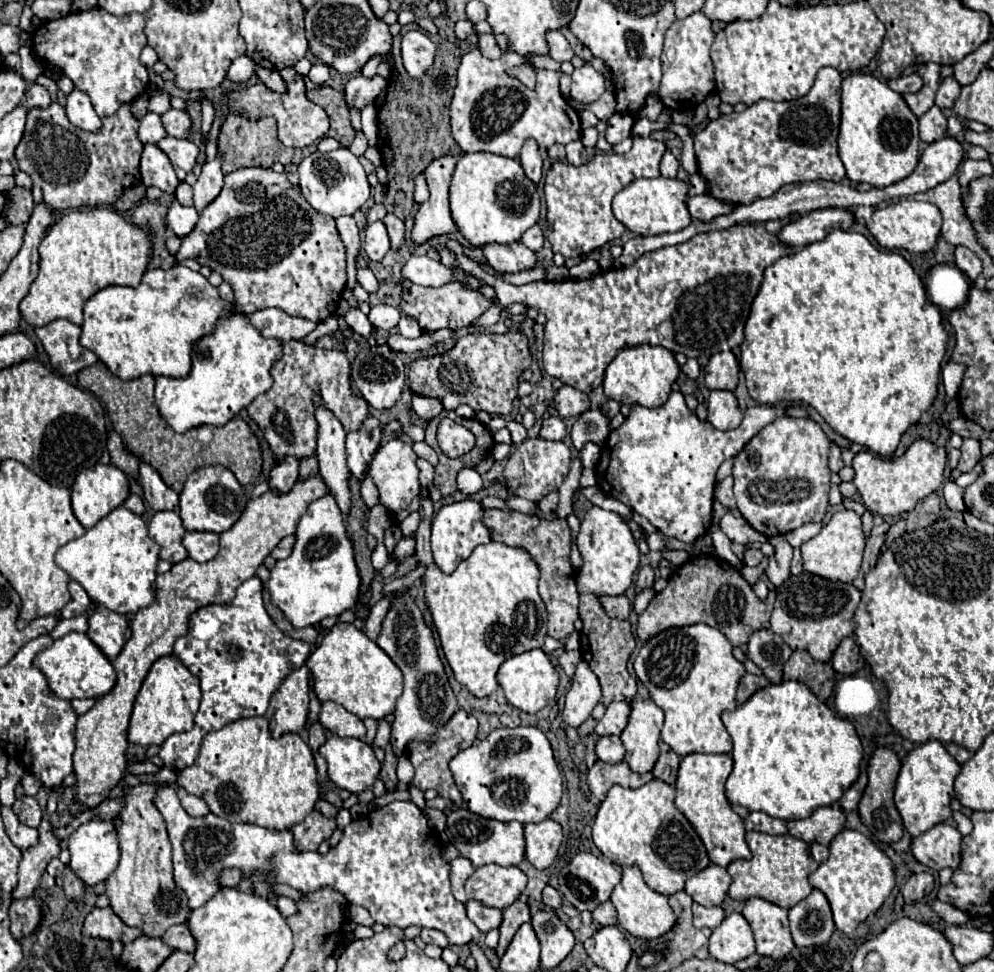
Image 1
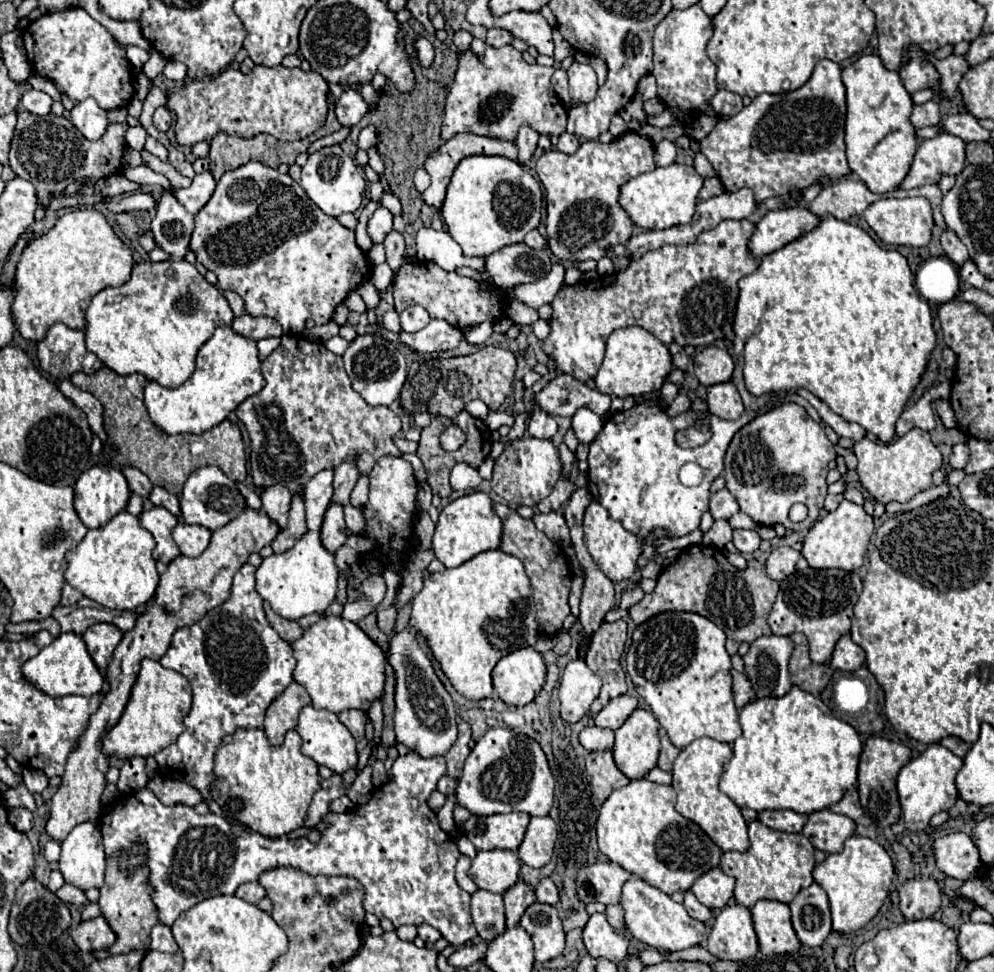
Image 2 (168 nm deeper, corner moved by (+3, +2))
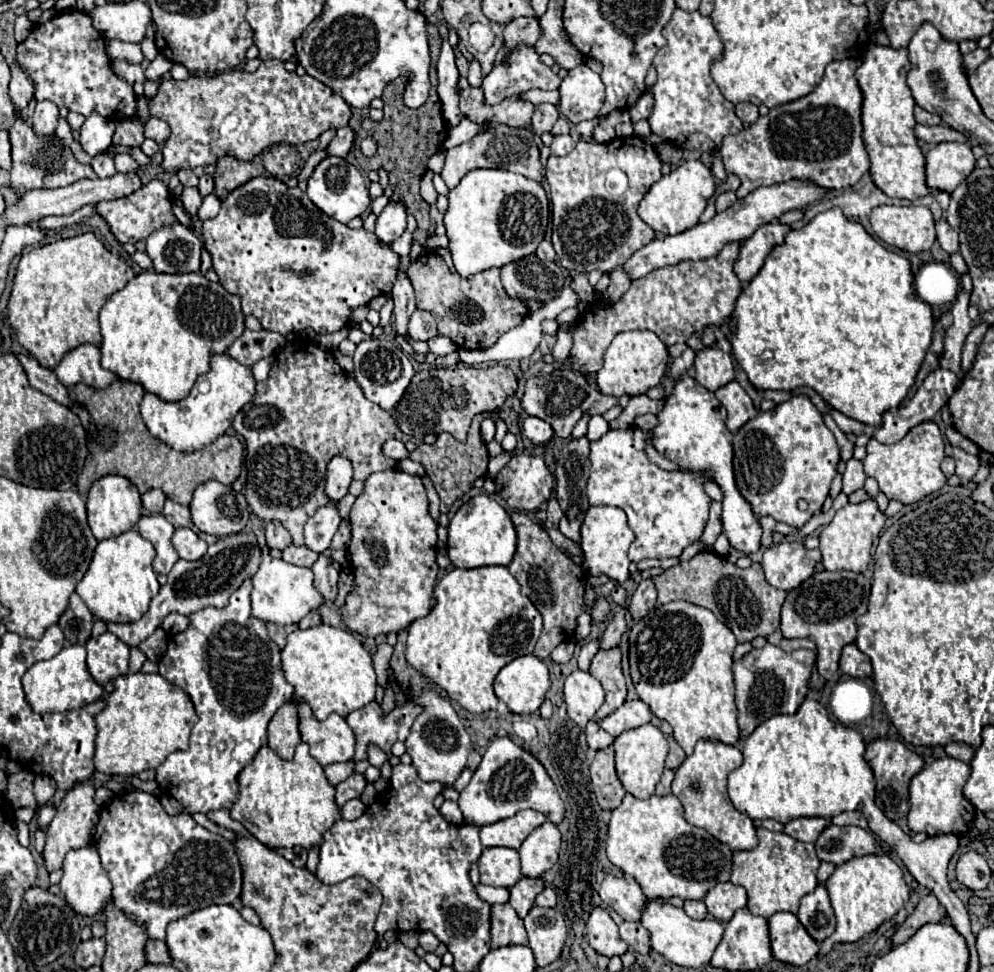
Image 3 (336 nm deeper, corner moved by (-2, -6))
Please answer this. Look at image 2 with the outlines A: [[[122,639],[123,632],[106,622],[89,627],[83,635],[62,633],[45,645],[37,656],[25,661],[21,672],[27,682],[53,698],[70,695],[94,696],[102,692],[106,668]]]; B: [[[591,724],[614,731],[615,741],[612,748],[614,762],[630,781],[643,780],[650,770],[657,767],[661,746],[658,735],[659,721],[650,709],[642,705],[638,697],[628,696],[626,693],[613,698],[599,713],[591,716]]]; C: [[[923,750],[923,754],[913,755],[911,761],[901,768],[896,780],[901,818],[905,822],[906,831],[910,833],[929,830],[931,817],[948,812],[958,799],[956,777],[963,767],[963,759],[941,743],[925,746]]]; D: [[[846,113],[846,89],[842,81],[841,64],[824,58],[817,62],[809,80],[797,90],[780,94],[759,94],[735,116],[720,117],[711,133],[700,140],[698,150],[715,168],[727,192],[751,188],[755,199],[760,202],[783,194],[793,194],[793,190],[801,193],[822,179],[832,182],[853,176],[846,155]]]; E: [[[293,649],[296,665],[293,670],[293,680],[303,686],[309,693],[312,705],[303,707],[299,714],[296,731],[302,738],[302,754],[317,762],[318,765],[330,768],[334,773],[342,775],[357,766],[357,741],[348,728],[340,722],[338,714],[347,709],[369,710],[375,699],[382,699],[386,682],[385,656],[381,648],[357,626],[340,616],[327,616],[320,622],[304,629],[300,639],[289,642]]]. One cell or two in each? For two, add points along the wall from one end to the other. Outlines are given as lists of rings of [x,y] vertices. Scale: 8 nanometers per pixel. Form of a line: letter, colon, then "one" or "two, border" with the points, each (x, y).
A: two, border (82, 635), (81, 637), (90, 659), (104, 675)
B: two, border (642, 705), (628, 717), (614, 731)
C: one
D: one
E: two, border (312, 704), (317, 709), (329, 709), (337, 714)

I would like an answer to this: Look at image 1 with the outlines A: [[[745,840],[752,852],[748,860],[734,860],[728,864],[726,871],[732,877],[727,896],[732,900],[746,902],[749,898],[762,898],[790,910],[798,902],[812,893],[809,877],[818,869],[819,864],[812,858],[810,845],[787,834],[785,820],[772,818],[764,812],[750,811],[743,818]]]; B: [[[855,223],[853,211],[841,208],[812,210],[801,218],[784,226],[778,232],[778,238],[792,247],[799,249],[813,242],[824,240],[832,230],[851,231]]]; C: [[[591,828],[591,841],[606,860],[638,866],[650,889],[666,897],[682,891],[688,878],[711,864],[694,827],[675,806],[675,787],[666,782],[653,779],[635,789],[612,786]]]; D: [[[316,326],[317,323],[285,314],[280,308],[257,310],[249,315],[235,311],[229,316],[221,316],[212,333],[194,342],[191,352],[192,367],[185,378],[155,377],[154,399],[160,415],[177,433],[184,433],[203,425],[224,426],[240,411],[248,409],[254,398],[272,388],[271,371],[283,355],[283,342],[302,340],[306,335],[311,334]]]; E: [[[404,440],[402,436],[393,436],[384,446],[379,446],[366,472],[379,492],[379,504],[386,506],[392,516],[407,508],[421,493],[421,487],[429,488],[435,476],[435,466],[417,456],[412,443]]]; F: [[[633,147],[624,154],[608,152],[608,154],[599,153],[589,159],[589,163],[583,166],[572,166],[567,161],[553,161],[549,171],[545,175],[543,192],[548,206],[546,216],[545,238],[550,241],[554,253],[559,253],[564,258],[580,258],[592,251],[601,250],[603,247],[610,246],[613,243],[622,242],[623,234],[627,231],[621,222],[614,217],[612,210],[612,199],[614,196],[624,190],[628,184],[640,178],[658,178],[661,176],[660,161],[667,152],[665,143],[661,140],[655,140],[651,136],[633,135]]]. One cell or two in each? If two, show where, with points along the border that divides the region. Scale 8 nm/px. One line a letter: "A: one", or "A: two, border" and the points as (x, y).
A: two, border (746, 832), (755, 830), (771, 834), (786, 833)
B: one
C: one
D: two, border (247, 315), (246, 317), (249, 321), (265, 337), (277, 337), (282, 342)
E: two, border (419, 457), (415, 464), (421, 486)
F: one

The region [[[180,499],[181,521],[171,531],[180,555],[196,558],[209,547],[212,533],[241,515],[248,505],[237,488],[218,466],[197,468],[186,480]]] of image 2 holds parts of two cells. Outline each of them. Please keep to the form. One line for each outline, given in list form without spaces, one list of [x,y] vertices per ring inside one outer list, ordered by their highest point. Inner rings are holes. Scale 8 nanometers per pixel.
[[[218,466],[197,468],[186,480],[180,499],[181,520],[187,524],[197,524],[213,533],[241,515],[248,505],[237,488],[237,483],[230,480]]]
[[[179,521],[171,531],[171,536],[177,544],[180,555],[196,558],[209,547],[211,531],[197,524],[187,524]]]

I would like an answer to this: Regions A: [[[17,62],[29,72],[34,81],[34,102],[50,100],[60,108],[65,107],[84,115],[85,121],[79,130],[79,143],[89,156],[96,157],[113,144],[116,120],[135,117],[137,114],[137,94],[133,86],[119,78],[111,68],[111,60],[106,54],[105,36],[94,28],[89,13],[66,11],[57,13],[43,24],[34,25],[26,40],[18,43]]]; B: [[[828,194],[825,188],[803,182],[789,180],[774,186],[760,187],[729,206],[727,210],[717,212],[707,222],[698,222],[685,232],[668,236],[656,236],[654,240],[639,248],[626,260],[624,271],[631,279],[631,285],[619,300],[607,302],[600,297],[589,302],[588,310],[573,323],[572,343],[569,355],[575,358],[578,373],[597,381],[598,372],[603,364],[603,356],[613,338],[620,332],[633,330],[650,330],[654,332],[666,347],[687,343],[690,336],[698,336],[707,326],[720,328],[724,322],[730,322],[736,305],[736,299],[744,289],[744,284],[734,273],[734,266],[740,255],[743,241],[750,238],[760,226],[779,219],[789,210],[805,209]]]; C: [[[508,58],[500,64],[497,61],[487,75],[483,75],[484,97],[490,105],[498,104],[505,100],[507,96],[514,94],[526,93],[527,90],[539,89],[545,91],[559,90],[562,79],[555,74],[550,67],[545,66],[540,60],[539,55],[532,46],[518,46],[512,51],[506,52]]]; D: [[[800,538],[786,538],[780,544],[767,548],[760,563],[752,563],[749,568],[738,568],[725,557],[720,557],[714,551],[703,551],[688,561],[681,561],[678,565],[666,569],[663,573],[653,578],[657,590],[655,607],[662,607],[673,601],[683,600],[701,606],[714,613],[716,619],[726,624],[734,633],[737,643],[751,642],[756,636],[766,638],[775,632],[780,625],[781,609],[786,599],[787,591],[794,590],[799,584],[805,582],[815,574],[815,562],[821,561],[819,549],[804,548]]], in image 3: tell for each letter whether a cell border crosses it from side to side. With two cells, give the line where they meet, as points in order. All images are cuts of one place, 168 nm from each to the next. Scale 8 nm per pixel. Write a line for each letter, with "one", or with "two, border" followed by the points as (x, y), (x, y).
A: two, border (85, 117), (95, 111), (115, 120)
B: two, border (742, 242), (728, 241), (710, 257), (681, 259), (631, 279)
C: one
D: two, border (761, 564), (765, 579), (775, 587), (786, 591)

